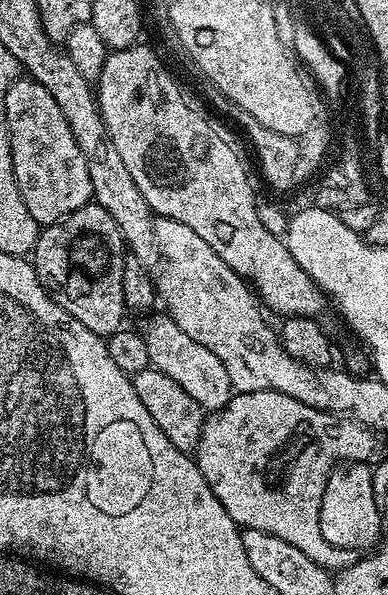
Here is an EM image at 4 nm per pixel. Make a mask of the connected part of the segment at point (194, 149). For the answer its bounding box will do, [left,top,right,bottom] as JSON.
[96,42,328,317]

